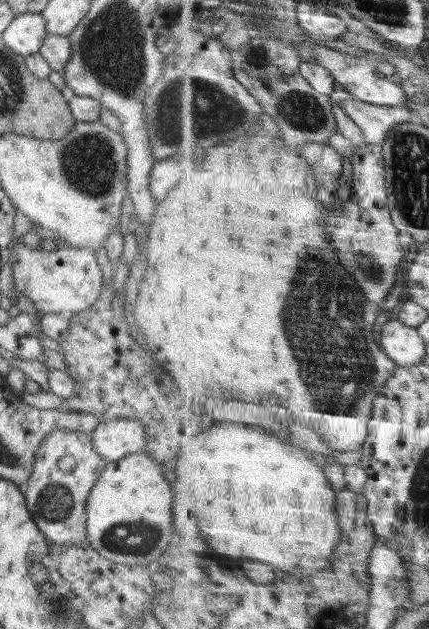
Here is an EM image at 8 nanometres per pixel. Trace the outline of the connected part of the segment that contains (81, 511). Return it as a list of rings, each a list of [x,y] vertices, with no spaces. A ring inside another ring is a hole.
[[[55,429],[43,439],[23,492],[34,523],[49,542],[90,545],[86,529],[86,502],[107,463],[93,448],[86,431]]]

